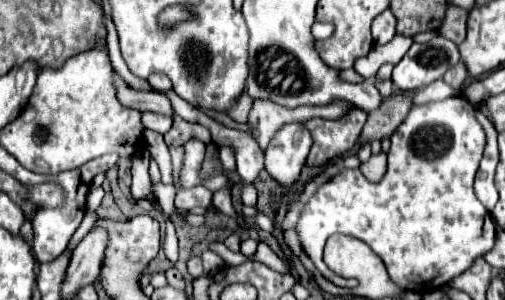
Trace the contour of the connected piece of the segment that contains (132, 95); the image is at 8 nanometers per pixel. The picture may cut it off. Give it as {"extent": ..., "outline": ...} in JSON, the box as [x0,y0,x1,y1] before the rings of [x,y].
{"extent":[114,76,174,116],"outline":[[[114,76],[116,80],[116,88],[118,88],[118,100],[134,110],[140,112],[156,112],[156,114],[164,114],[164,116],[174,116],[172,110],[172,102],[166,94],[158,94],[158,92],[136,92],[132,88],[126,86],[126,82],[118,76]]]}

